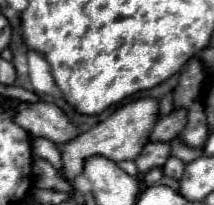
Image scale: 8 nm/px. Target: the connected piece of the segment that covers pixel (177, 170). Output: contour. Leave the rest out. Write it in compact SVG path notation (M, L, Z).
M170 157L170 159L164 163L164 175L174 177L174 179L180 179L180 177L184 175L184 169L186 169L186 163L182 163L182 161L176 159L176 157Z

